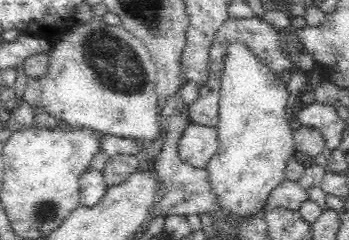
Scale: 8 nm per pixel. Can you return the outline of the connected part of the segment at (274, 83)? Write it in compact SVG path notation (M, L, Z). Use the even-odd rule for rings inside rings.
M232 42L224 53L219 97L219 143L217 153L208 163L207 171L220 206L228 210L231 217L246 219L252 214L262 214L262 207L270 192L286 180L288 161L295 156L293 133L296 125L291 119L293 111L288 107L291 98L287 84L282 83L280 76L270 69L270 65L264 63L256 53L252 53L244 42Z

